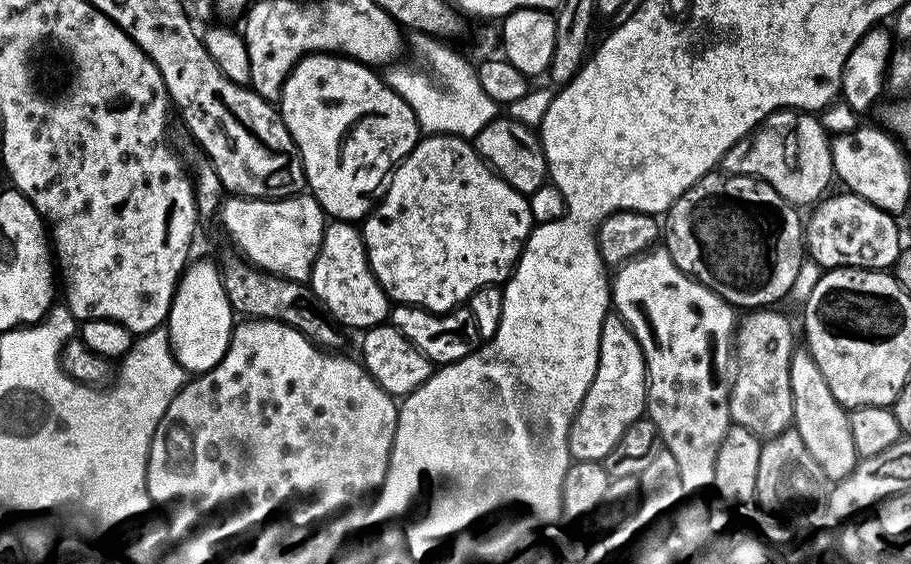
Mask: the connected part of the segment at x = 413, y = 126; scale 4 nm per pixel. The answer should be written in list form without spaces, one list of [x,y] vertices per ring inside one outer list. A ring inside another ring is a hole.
[[[309,54],[303,60],[298,61],[292,72],[286,78],[284,88],[280,92],[278,101],[278,111],[280,117],[284,119],[286,130],[294,138],[296,148],[300,151],[300,161],[304,167],[304,178],[306,181],[307,191],[320,204],[320,209],[324,212],[325,217],[332,220],[347,220],[349,222],[360,222],[367,217],[373,207],[380,203],[384,189],[388,188],[393,182],[393,175],[396,172],[396,165],[412,153],[412,148],[421,139],[420,123],[416,120],[414,110],[400,97],[393,88],[388,87],[383,79],[380,80],[375,76],[373,69],[369,65],[360,63],[359,60],[353,60],[347,56],[339,54]]]

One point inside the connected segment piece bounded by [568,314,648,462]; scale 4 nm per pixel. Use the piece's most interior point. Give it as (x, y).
(618, 396)

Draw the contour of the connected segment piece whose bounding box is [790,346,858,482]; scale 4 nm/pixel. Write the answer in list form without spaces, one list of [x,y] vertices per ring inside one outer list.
[[[804,346],[797,347],[790,358],[790,394],[794,431],[802,434],[806,450],[810,450],[810,455],[818,461],[818,466],[826,470],[829,481],[846,478],[846,474],[854,470],[858,459],[854,438],[850,434],[849,409],[841,406],[834,394],[830,394],[830,386],[826,386],[826,378],[822,378],[818,362],[814,362]]]

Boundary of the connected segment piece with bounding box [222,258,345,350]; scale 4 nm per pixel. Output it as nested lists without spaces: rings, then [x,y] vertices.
[[[235,258],[222,264],[224,289],[233,313],[253,320],[277,320],[312,341],[317,348],[340,350],[344,344],[345,333],[324,308],[324,303],[313,294],[311,287],[303,280],[291,280],[264,272],[243,258]]]

